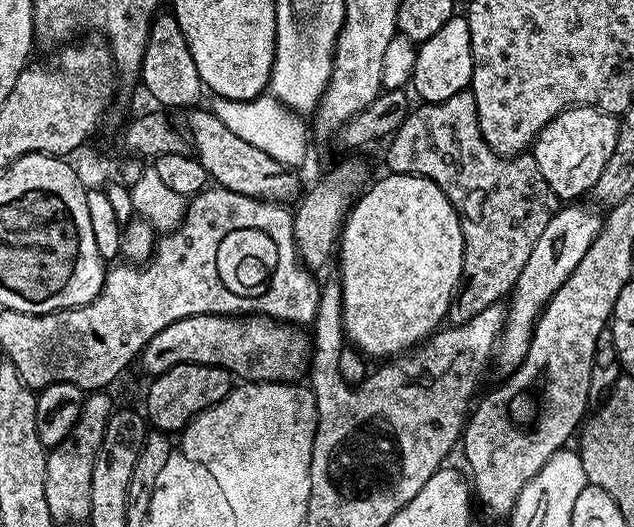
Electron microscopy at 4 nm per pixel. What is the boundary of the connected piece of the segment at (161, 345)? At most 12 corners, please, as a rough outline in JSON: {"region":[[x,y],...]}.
{"region":[[191,315],[154,333],[138,366],[179,363],[296,383],[310,339],[267,315]]}

